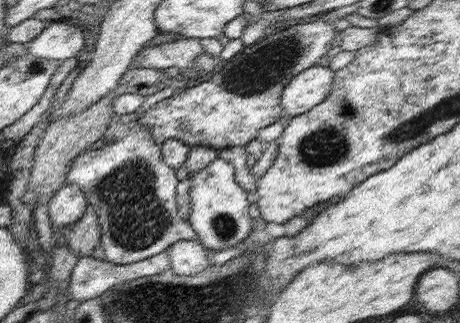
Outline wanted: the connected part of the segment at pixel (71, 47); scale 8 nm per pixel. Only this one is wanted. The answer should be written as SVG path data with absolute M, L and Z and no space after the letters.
M63 19L52 21L27 47L27 52L34 56L62 62L83 52L84 34L80 27Z

